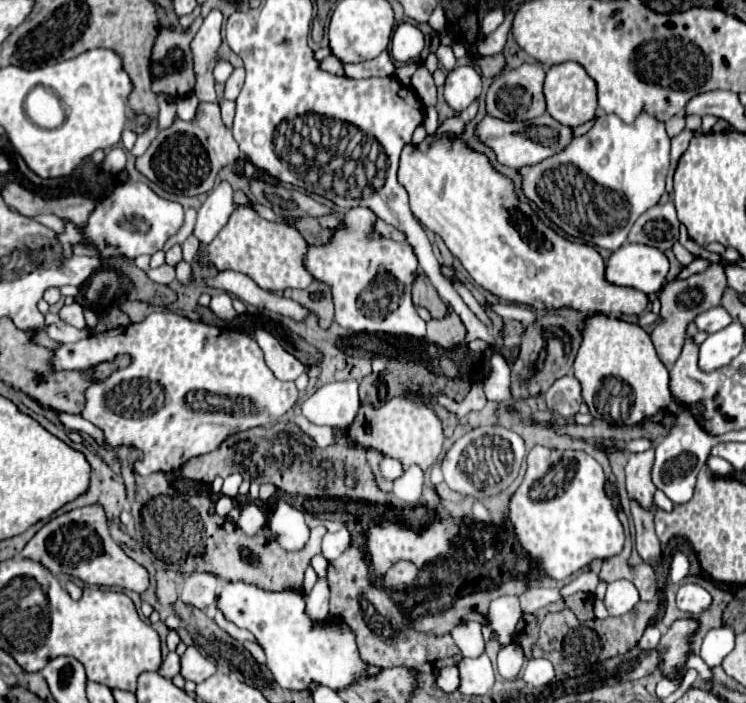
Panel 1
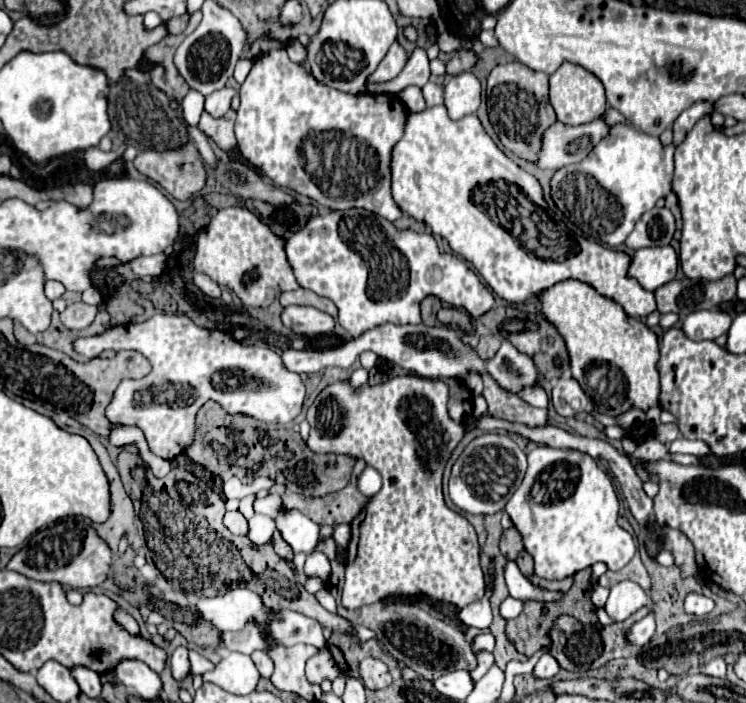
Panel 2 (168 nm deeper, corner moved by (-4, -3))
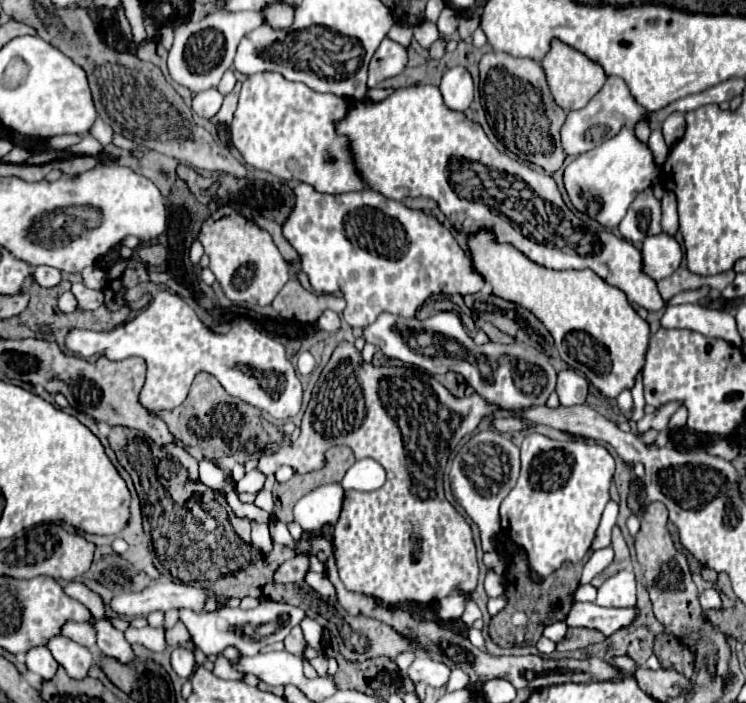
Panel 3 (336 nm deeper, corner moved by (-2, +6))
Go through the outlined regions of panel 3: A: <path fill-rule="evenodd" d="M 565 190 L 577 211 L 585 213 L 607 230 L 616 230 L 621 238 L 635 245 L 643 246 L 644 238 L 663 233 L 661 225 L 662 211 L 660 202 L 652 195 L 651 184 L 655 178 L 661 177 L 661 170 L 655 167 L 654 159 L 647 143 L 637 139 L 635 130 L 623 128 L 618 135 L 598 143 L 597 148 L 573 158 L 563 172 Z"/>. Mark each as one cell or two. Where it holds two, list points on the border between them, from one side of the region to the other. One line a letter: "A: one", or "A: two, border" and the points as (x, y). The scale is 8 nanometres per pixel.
A: two, border (646, 188), (641, 190), (631, 201), (616, 229)

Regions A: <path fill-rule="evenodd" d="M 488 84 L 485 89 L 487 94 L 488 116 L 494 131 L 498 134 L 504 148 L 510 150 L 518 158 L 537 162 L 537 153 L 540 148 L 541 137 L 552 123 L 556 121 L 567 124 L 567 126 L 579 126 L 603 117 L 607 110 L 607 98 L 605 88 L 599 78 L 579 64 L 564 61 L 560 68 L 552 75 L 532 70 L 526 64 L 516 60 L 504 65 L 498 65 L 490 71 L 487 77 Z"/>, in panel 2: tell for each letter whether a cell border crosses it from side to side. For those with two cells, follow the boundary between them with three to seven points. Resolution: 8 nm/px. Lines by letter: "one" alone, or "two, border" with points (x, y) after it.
A: two, border (549, 75), (548, 101), (557, 120)

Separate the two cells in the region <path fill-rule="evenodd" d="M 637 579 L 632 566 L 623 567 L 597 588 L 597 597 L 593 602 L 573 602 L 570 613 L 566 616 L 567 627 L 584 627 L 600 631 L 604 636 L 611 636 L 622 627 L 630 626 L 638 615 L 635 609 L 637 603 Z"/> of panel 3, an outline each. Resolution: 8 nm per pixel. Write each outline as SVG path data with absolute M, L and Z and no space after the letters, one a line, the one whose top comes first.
M632 566L623 567L611 577L605 578L604 583L597 588L597 597L593 601L599 607L635 608L637 603L637 579Z
M573 602L563 621L569 628L584 627L611 636L618 629L630 626L637 615L635 608L607 608L594 602Z

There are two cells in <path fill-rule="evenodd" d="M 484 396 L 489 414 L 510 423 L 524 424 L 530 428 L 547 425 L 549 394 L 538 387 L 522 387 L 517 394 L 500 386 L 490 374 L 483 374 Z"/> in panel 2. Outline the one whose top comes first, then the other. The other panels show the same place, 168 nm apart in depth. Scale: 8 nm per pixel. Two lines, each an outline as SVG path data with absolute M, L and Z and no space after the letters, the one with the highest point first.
M483 374L484 396L488 402L489 414L510 423L524 424L530 428L547 425L547 409L530 406L518 398L517 394L500 386L490 374Z
M522 387L517 392L518 398L520 398L523 402L530 404L530 406L535 406L537 408L547 409L550 404L549 394L538 387Z

